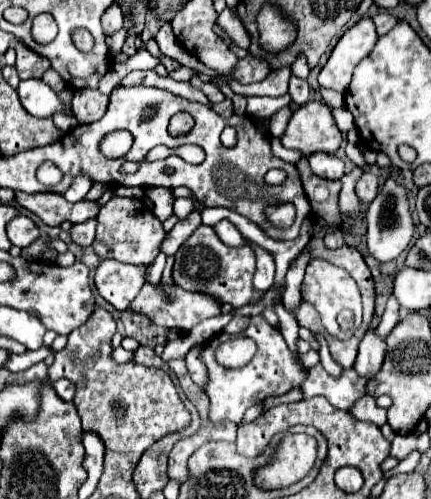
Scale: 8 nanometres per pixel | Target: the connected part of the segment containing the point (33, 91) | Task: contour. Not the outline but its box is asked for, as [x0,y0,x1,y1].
[17,79,65,117]

